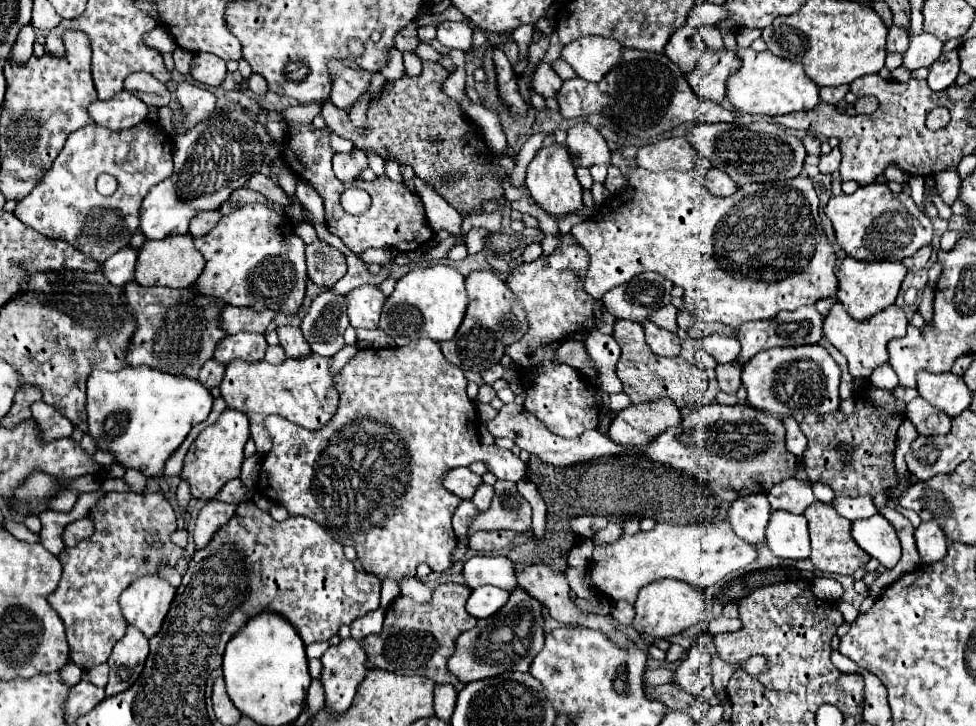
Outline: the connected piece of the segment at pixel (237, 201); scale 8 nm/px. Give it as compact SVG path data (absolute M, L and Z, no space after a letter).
M241 187L241 189L233 191L231 197L229 197L229 201L225 201L225 205L221 205L219 211L221 211L221 215L229 215L229 213L233 213L235 209L239 209L239 207L243 207L243 205L247 205L247 203L263 203L263 205L269 205L271 209L275 209L275 211L281 211L279 205L269 203L265 197L261 197L259 193L253 193L253 191L247 189L247 187Z

